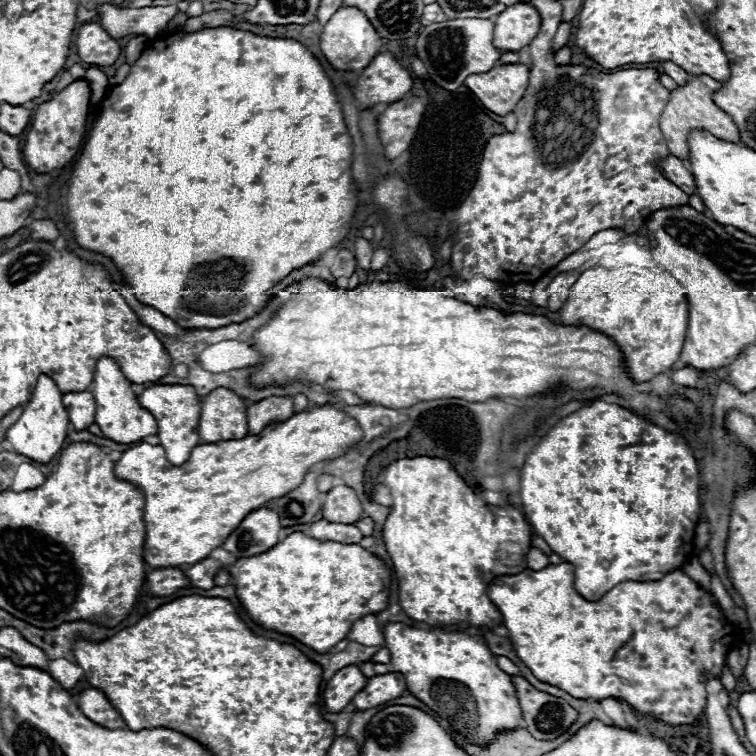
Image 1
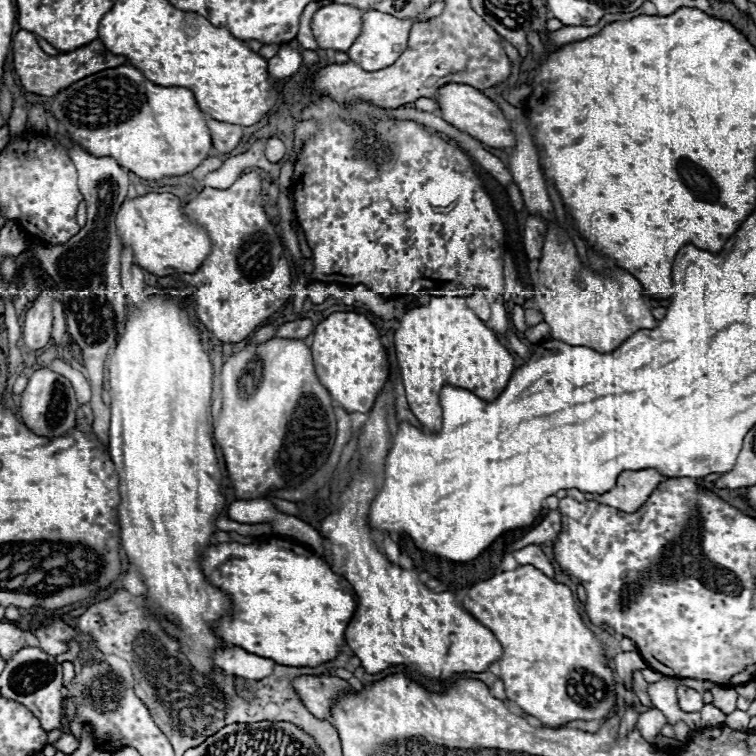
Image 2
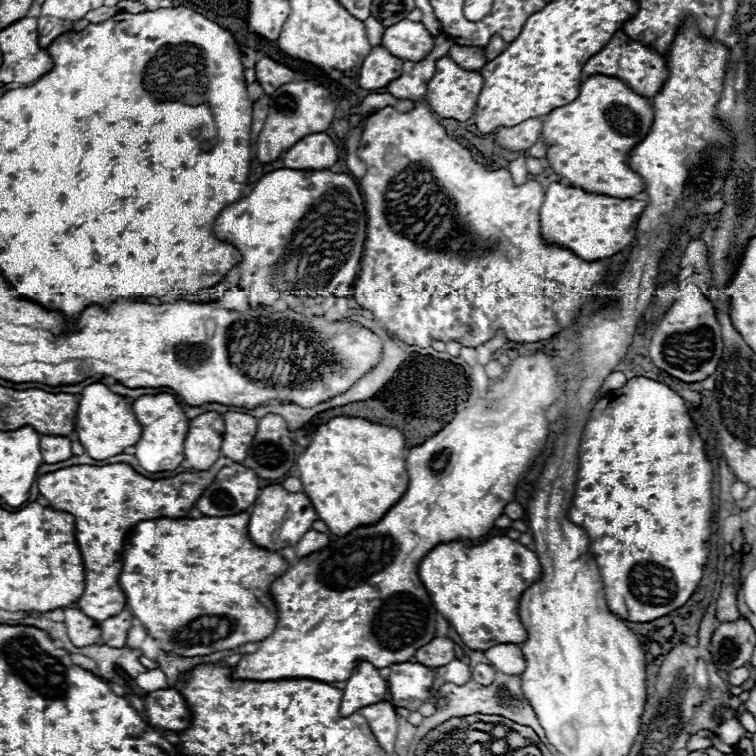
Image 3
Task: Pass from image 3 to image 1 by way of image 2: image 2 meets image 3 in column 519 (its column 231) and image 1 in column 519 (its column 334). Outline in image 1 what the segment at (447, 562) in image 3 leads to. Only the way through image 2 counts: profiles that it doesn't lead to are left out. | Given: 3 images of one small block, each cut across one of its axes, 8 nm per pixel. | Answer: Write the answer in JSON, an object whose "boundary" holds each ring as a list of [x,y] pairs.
{"boundary":[[[568,562],[562,564],[548,564],[544,570],[534,572],[534,570],[524,570],[520,574],[512,574],[512,576],[498,576],[496,580],[490,582],[488,586],[488,596],[490,600],[496,604],[496,608],[500,610],[502,618],[504,618],[504,626],[508,628],[512,642],[514,642],[514,650],[518,654],[518,658],[532,670],[532,674],[538,680],[544,680],[546,684],[558,686],[560,690],[568,692],[574,698],[580,700],[604,700],[604,698],[618,698],[628,702],[634,710],[638,710],[640,714],[652,716],[656,720],[662,720],[668,726],[682,726],[682,724],[694,724],[696,718],[704,712],[706,708],[706,678],[708,674],[720,678],[722,676],[722,668],[726,664],[726,656],[728,652],[742,642],[742,632],[738,628],[734,628],[726,616],[724,610],[720,608],[716,596],[712,592],[706,592],[702,586],[698,586],[690,576],[686,576],[682,570],[672,570],[668,572],[664,578],[660,580],[650,580],[650,582],[622,582],[616,588],[612,588],[602,600],[598,602],[588,602],[584,596],[580,596],[574,588],[574,566]]]}

